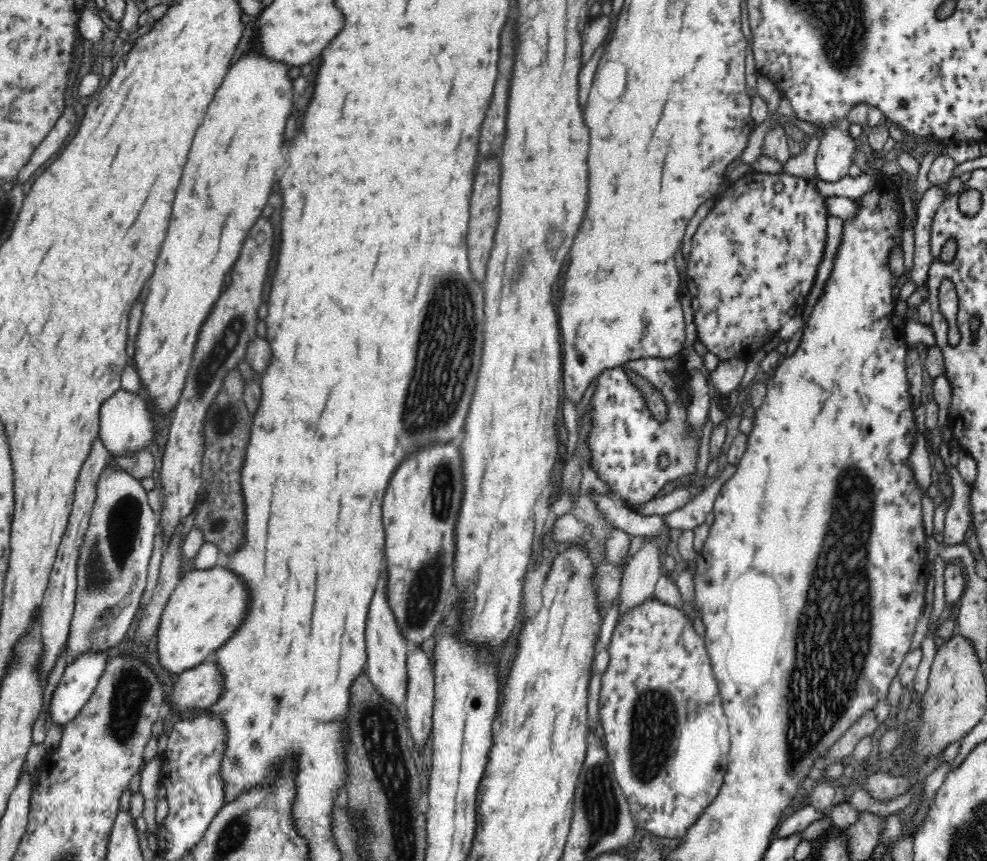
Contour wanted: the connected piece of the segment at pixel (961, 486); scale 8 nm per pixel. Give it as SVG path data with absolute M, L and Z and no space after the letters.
M956 465L948 466L948 475L953 485L953 499L947 508L941 544L954 546L961 544L970 526L971 485L961 477Z

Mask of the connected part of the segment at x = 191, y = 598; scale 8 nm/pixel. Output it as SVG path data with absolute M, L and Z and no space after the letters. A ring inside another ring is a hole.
M216 565L212 570L186 572L162 608L156 626L155 651L160 666L169 673L179 675L208 661L212 652L226 644L244 620L248 600L250 595L244 581L226 568Z

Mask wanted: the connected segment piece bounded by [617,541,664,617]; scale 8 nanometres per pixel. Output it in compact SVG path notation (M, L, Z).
M651 541L645 542L642 548L631 556L623 571L617 598L620 617L653 598L656 583L664 574L658 544Z

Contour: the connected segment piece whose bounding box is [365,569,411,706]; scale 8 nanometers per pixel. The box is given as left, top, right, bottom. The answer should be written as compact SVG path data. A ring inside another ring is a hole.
M385 571L379 576L378 584L374 591L374 598L369 606L368 618L366 621L365 639L367 652L366 673L374 688L386 701L392 704L404 706L407 693L408 669L407 656L411 645L400 633L396 617L388 605L386 599L386 580L388 575Z

